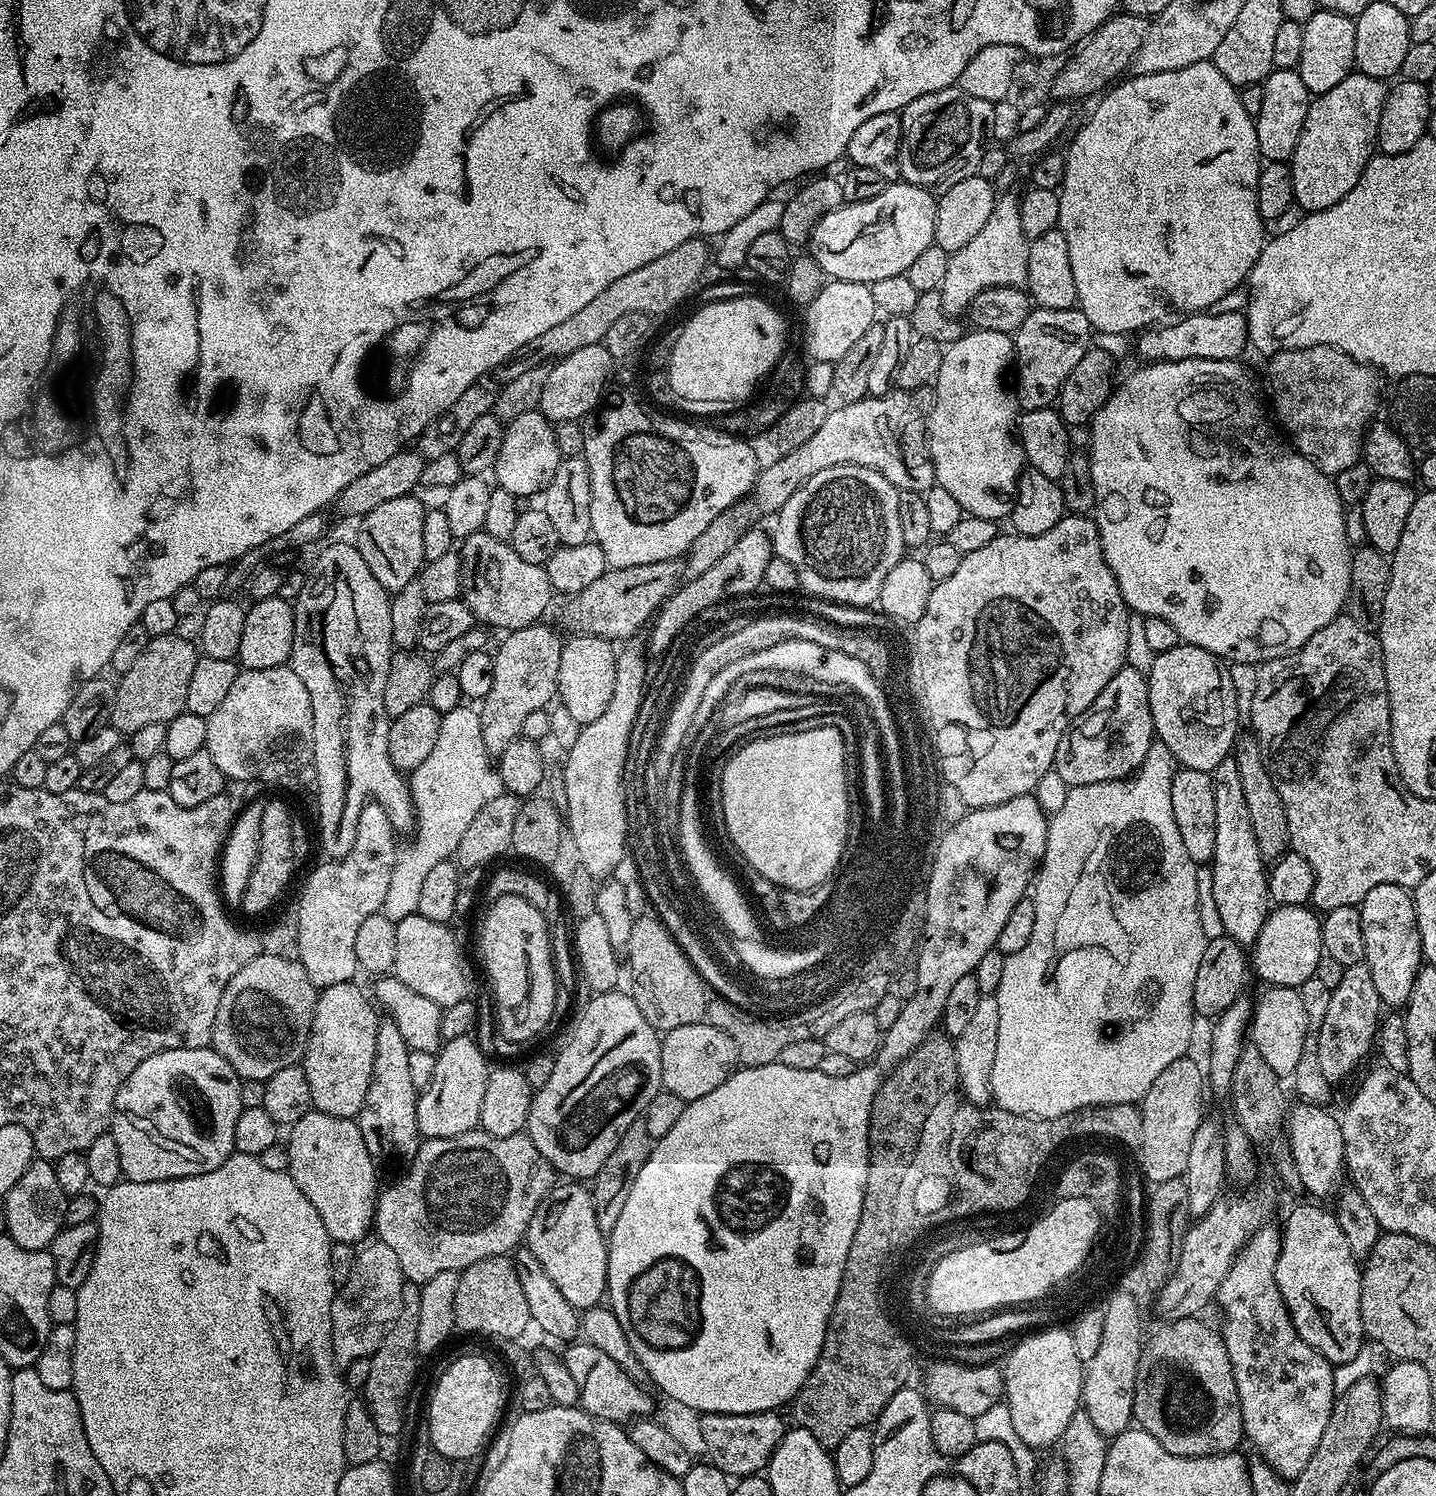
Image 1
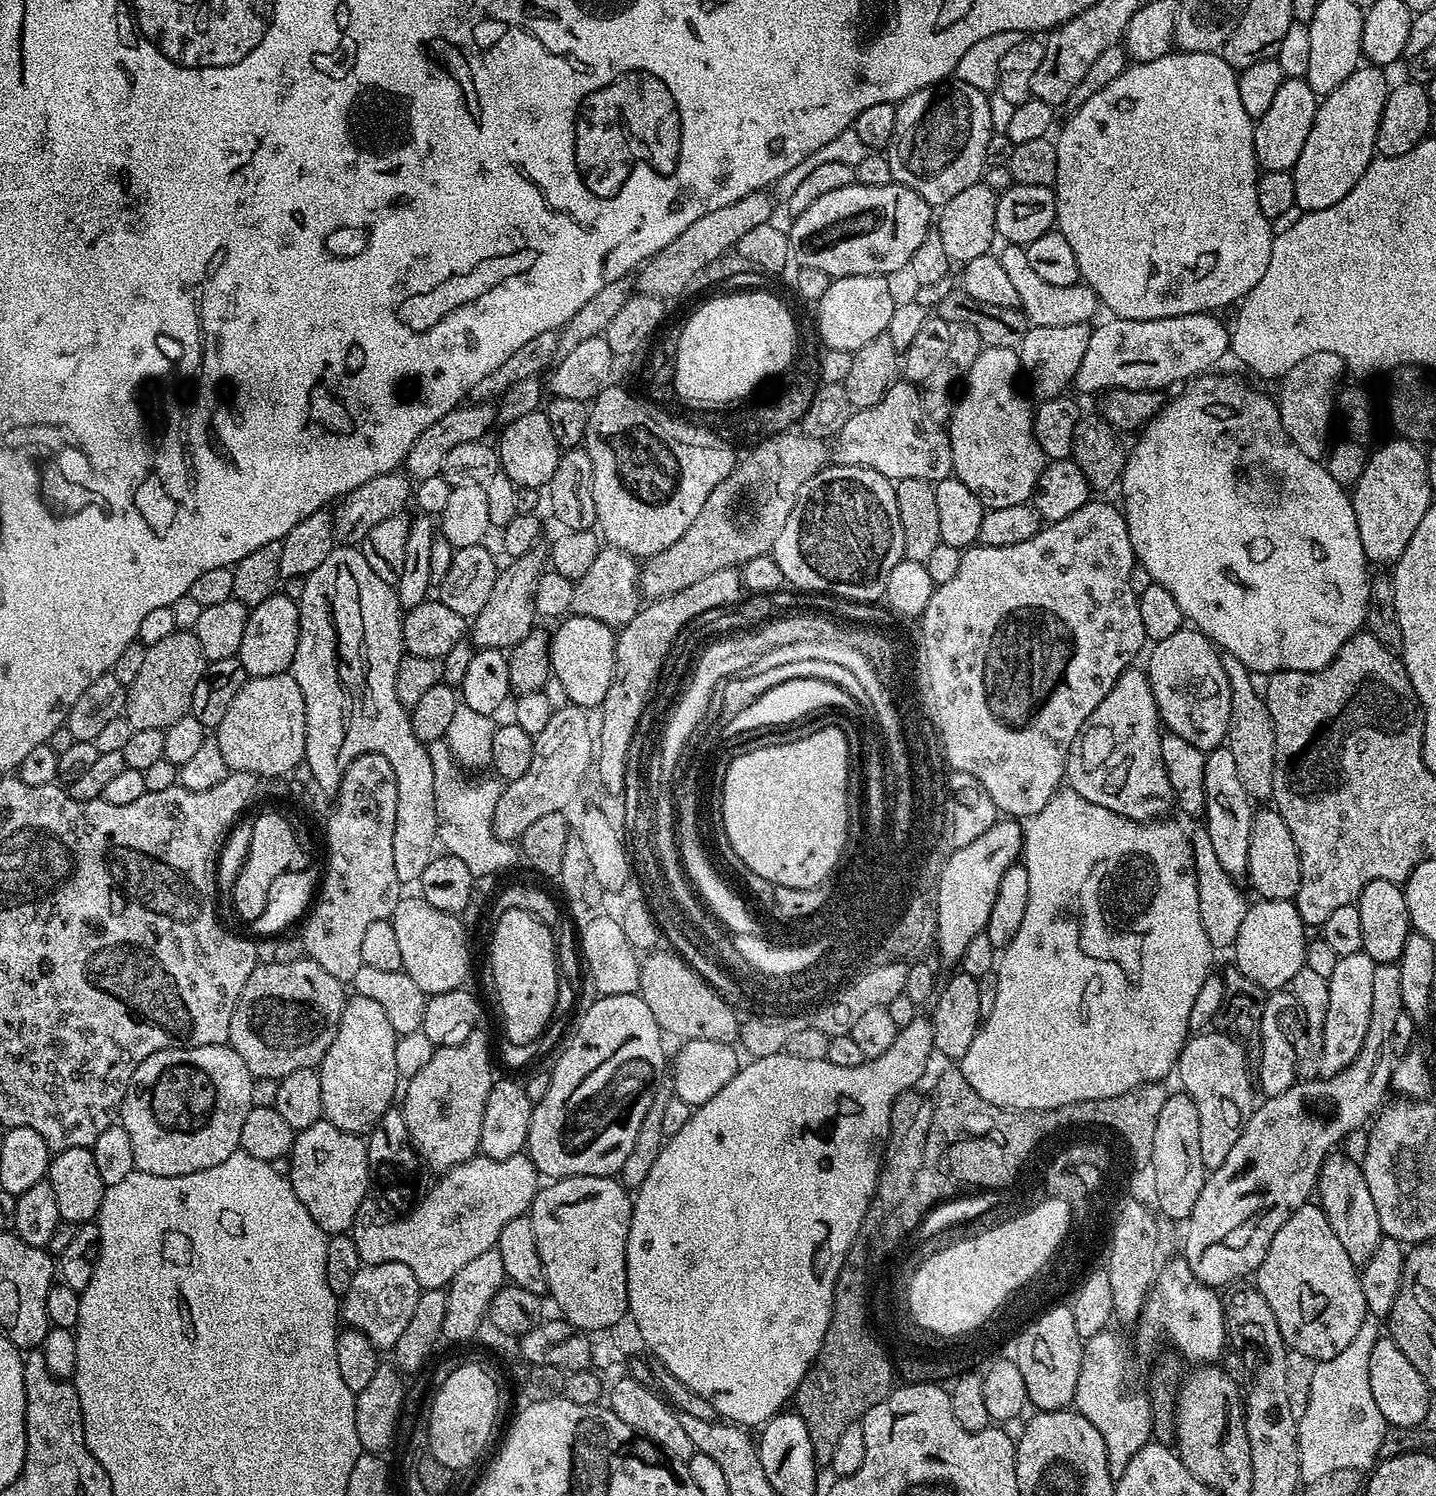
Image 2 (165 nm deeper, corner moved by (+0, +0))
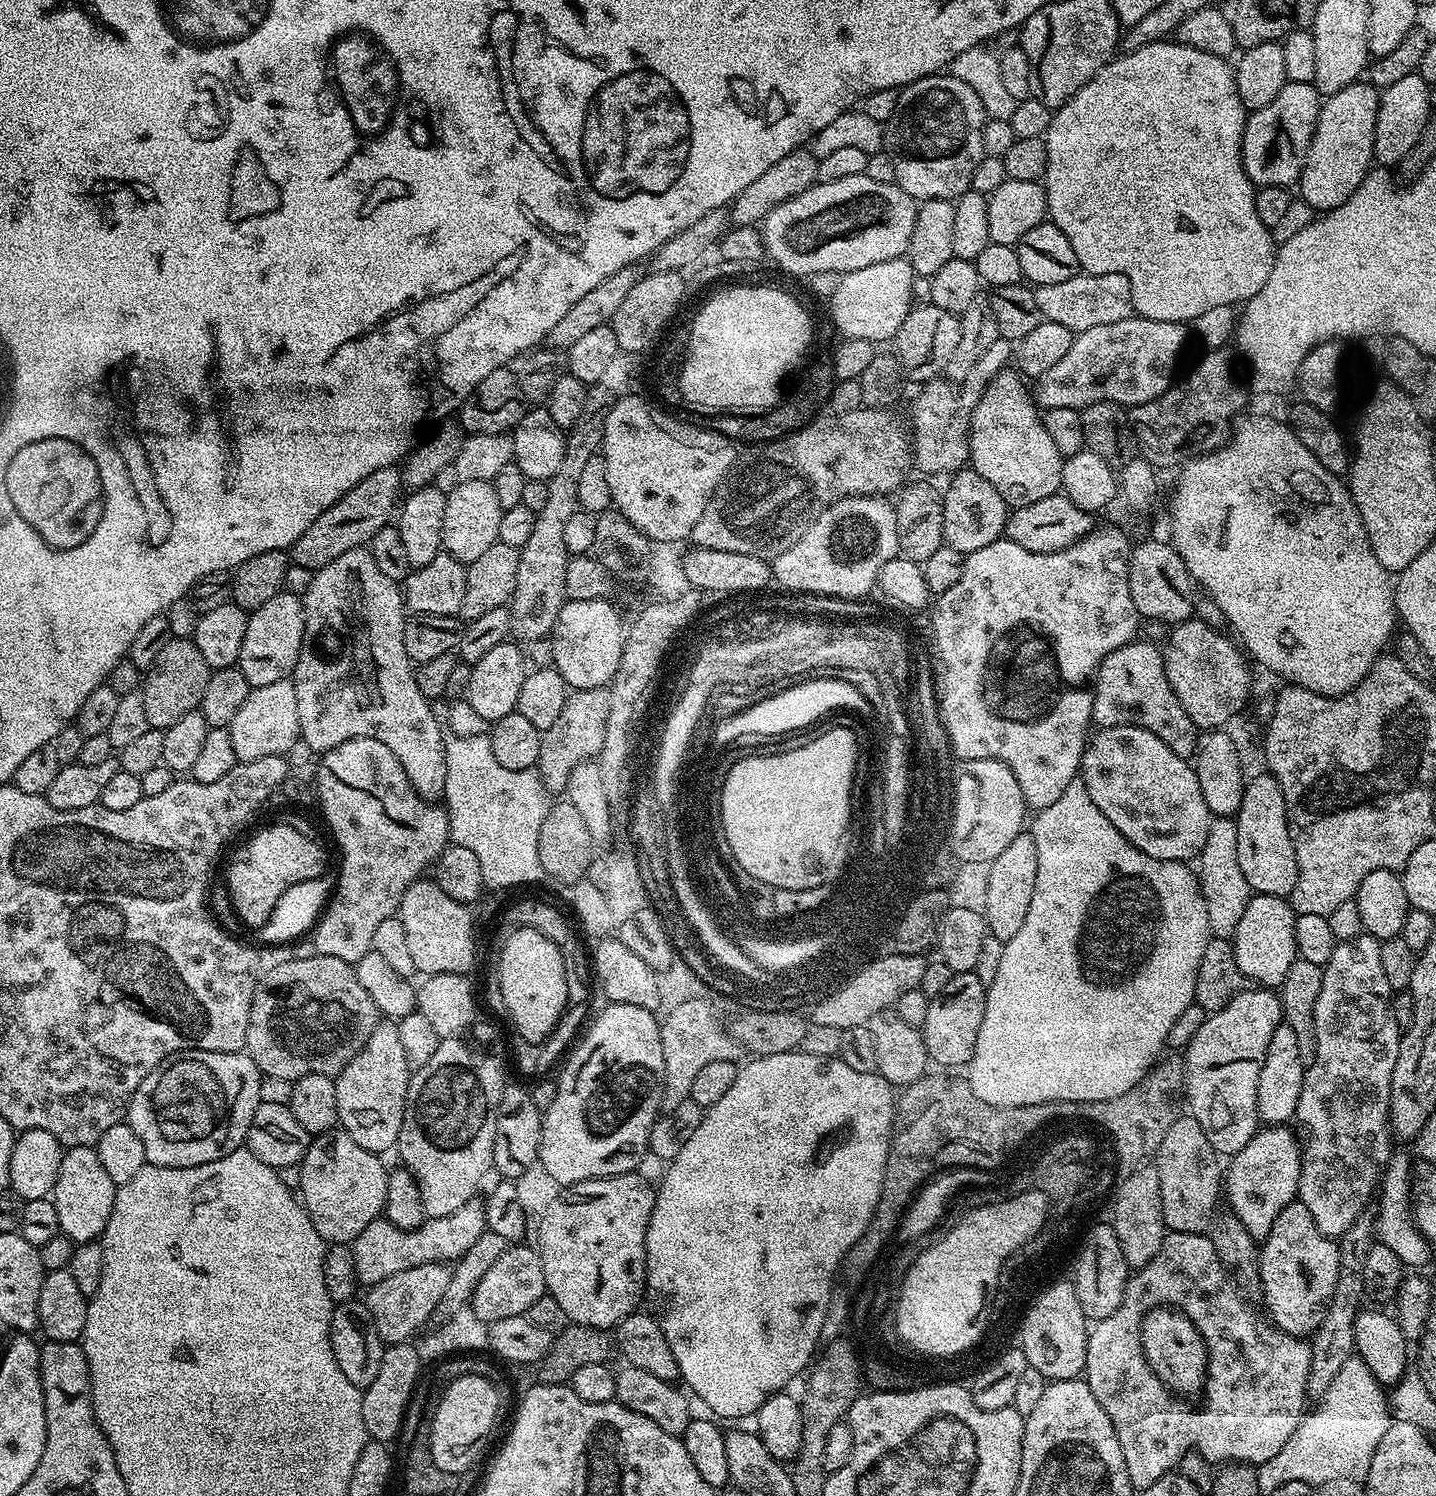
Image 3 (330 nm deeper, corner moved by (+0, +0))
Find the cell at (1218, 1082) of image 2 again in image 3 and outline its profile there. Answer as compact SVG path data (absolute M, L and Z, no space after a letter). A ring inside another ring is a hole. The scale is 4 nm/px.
M1250 986L1222 1010L1211 1013L1189 1042L1184 1057L1184 1094L1190 1114L1206 1130L1212 1149L1231 1158L1254 1138L1262 1121L1258 1114L1258 1074L1274 1030L1282 1022L1284 1007L1275 991Z

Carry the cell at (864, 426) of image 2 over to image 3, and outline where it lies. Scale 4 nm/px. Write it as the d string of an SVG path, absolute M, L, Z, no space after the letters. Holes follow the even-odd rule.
M997 338L986 346L982 358L974 362L970 374L959 384L951 380L937 378L929 380L912 400L912 424L910 420L910 439L912 458L915 467L924 472L948 472L955 474L969 463L970 434L972 433L972 414L988 384L1000 372L1009 367L1014 356L1013 341Z

